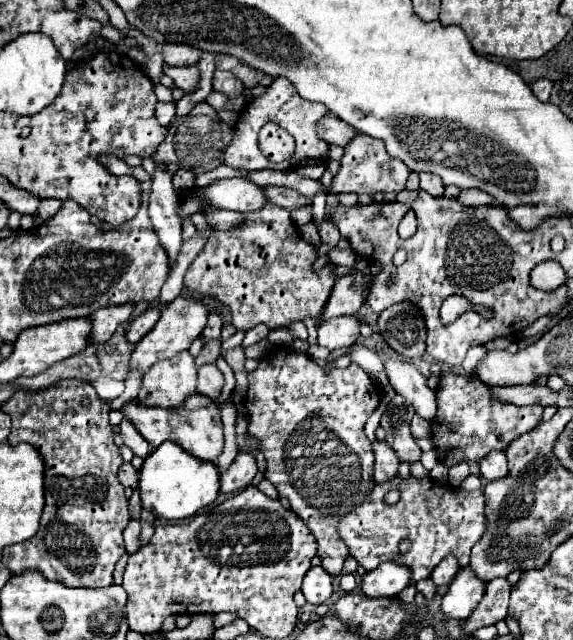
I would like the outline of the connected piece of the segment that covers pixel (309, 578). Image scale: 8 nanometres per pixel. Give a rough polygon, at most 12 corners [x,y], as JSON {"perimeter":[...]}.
{"perimeter":[[323,566],[307,572],[301,592],[309,604],[333,594],[333,578]]}

